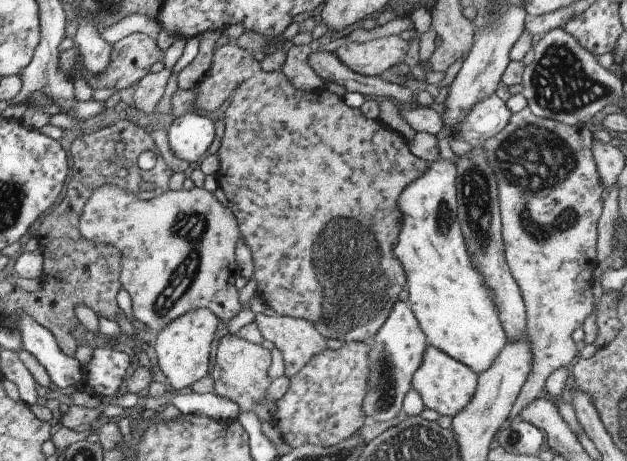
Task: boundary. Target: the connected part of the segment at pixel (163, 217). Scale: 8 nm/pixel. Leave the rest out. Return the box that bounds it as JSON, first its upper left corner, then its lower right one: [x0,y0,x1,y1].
[79,184,241,340]

